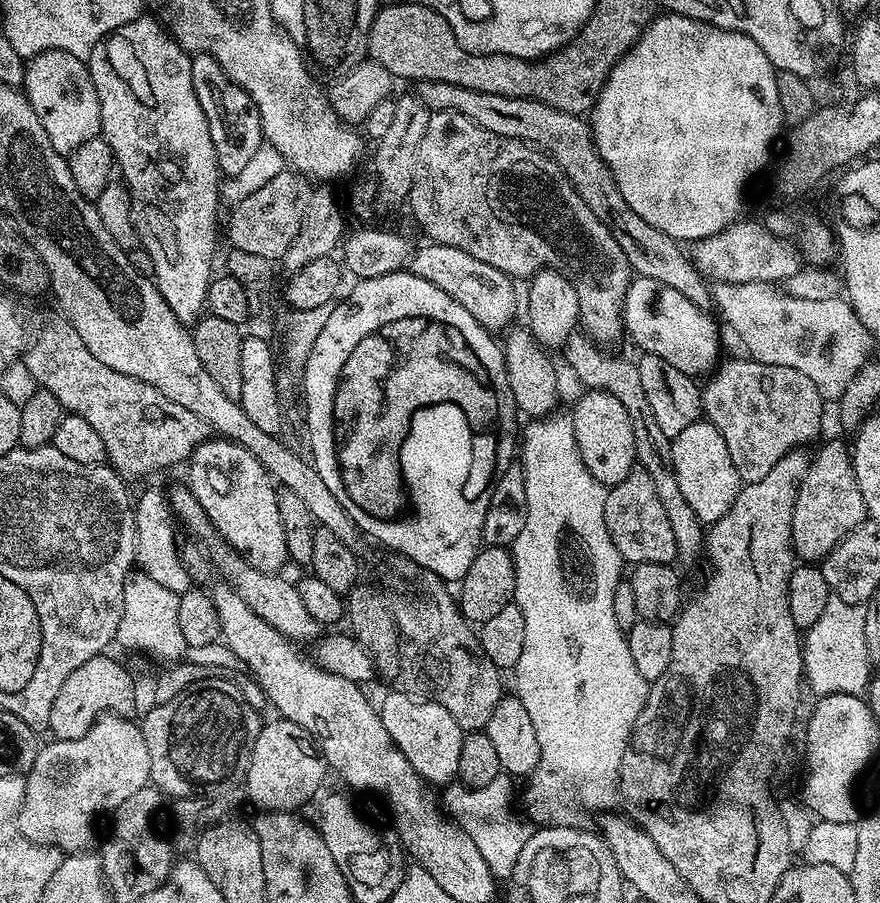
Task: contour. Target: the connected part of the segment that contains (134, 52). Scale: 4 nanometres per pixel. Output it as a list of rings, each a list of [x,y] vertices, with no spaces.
[[[142,14],[137,20],[126,22],[126,26],[118,26],[109,36],[99,40],[86,61],[88,70],[92,74],[92,81],[98,94],[100,103],[100,127],[102,135],[112,147],[115,167],[122,177],[130,194],[130,214],[138,237],[139,247],[144,248],[154,258],[154,283],[162,294],[164,301],[174,310],[174,314],[185,326],[195,325],[205,311],[208,303],[208,287],[214,278],[212,259],[216,256],[216,207],[220,204],[220,180],[222,173],[216,164],[214,144],[210,138],[210,126],[206,122],[206,114],[202,114],[202,106],[194,94],[192,81],[192,56],[185,52],[163,27],[151,15]]]

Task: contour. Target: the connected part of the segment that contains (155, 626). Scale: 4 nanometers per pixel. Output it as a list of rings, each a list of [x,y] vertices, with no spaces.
[[[139,570],[128,572],[123,583],[122,619],[118,624],[117,645],[130,650],[144,650],[154,655],[176,662],[186,655],[187,644],[179,629],[178,602],[179,593],[159,585],[154,578]]]

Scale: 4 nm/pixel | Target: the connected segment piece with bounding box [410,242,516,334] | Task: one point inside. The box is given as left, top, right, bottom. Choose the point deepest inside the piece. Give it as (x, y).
(483, 290)

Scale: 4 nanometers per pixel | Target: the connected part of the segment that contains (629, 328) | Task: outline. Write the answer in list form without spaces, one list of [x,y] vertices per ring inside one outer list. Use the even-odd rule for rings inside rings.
[[[636,276],[624,295],[627,339],[632,339],[641,348],[641,353],[662,358],[693,378],[699,377],[699,372],[711,373],[721,359],[717,321],[712,321],[708,315],[705,309],[694,306],[688,298],[682,298],[678,290],[670,290],[670,286],[654,282],[654,278]]]

